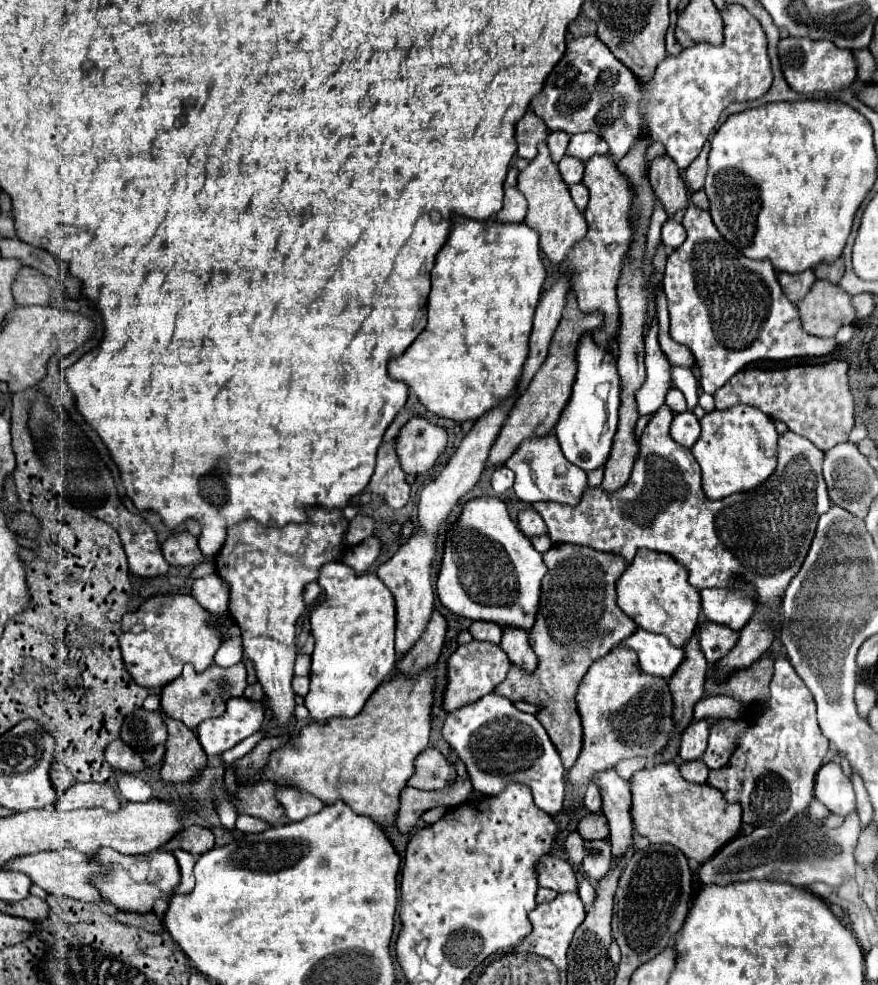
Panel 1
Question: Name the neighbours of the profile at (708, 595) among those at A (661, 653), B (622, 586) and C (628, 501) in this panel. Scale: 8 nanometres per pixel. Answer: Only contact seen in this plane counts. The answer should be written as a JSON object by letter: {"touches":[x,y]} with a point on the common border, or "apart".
{"A":"apart","B":{"touches":[700,604]},"C":{"touches":[732,584]}}

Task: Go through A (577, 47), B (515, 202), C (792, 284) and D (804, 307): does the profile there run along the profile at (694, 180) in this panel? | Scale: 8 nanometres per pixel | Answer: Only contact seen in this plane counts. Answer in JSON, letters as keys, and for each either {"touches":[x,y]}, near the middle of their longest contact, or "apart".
{"A":{"touches":[696,156]},"B":"apart","C":"apart","D":"apart"}

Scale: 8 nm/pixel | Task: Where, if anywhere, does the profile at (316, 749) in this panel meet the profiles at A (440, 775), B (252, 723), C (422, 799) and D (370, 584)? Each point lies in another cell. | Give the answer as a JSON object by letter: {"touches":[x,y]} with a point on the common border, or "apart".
{"A":{"touches":[415,765]},"B":"apart","C":{"touches":[399,805]},"D":{"touches":[361,709]}}

